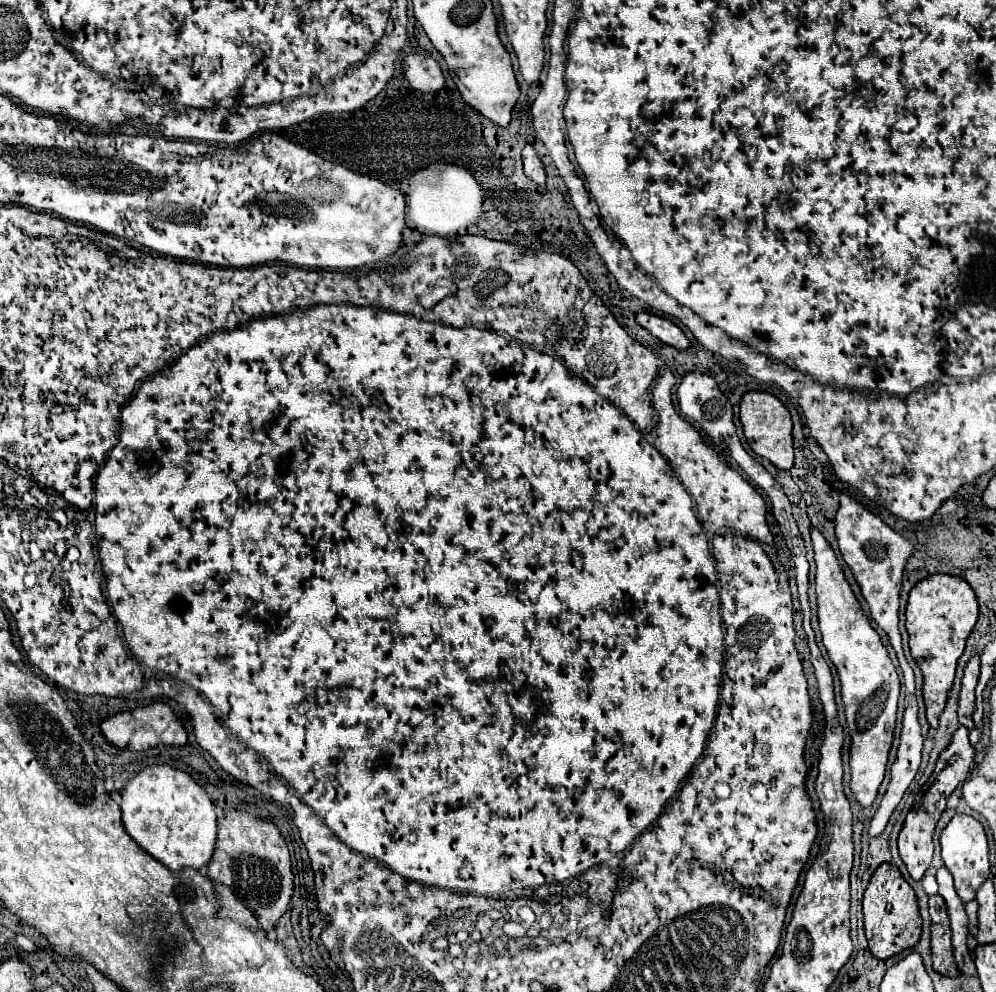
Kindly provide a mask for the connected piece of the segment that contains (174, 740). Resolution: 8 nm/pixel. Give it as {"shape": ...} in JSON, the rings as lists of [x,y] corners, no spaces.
{"shape":[[[155,702],[151,706],[137,708],[133,712],[121,712],[101,722],[101,734],[103,738],[121,750],[141,752],[147,748],[155,748],[159,744],[163,746],[185,746],[187,744],[187,730],[183,728],[181,720],[175,716],[175,712],[161,702]]]}

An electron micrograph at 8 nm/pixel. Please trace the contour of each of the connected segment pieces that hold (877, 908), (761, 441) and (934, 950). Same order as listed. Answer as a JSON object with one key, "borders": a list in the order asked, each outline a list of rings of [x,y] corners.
{"borders":[[[[881,864],[875,870],[875,874],[865,890],[863,904],[865,904],[863,906],[865,932],[867,932],[867,940],[869,940],[869,950],[873,956],[885,960],[885,958],[891,958],[891,956],[895,956],[895,954],[899,954],[919,942],[921,914],[919,914],[917,896],[913,892],[913,888],[901,876],[897,866]]],[[[745,392],[739,404],[739,418],[743,424],[745,438],[751,450],[767,460],[771,460],[777,468],[789,470],[793,466],[793,438],[791,438],[791,416],[789,410],[769,392]]],[[[929,896],[929,914],[931,914],[931,954],[933,954],[933,970],[943,976],[959,976],[959,970],[953,962],[951,948],[951,928],[947,906],[941,896]]]]}

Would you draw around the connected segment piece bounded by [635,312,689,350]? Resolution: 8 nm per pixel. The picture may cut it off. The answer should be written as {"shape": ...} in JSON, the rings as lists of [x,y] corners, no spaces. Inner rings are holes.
{"shape":[[[639,312],[635,316],[635,320],[639,322],[639,326],[643,326],[651,336],[659,338],[663,344],[669,344],[679,350],[685,350],[689,346],[689,340],[683,334],[683,330],[663,316],[657,316],[651,312]]]}

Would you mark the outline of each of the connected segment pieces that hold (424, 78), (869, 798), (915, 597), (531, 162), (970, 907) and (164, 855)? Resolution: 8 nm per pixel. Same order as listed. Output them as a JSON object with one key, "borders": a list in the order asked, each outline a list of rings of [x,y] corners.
{"borders":[[[[405,54],[403,76],[415,92],[439,92],[445,86],[443,70],[431,56]]],[[[811,528],[811,540],[817,564],[817,604],[819,604],[819,626],[823,644],[831,662],[837,668],[841,680],[841,694],[847,714],[847,726],[851,734],[851,790],[857,802],[869,808],[879,792],[885,778],[889,750],[893,744],[897,702],[899,702],[899,676],[897,670],[881,644],[879,634],[871,628],[863,614],[849,582],[843,576],[841,564],[817,528]]],[[[935,574],[921,580],[909,594],[907,604],[907,632],[913,660],[923,672],[923,698],[927,706],[927,720],[931,728],[939,726],[939,716],[947,704],[953,688],[957,660],[963,654],[967,636],[971,634],[979,614],[979,604],[973,588],[957,576]]],[[[531,144],[523,148],[523,170],[531,182],[535,182],[537,186],[545,186],[545,170]]],[[[977,900],[967,902],[965,910],[969,916],[969,934],[971,934],[971,938],[975,938],[977,936]]],[[[169,764],[147,766],[127,782],[121,798],[123,826],[147,854],[175,872],[183,868],[201,872],[209,866],[217,842],[215,806],[187,772]]]]}

